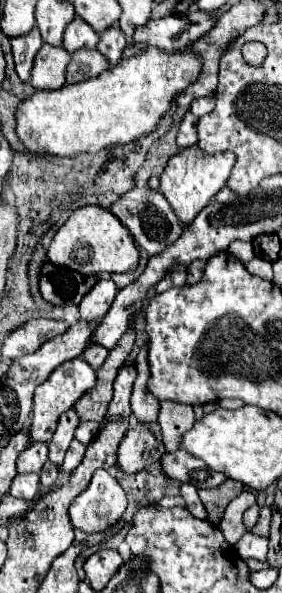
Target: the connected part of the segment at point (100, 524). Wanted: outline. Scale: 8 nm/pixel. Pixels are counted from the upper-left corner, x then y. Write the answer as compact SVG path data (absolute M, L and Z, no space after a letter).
M97 470L87 490L69 506L69 518L75 528L97 534L111 528L123 516L125 508L127 498L119 482L107 470Z

